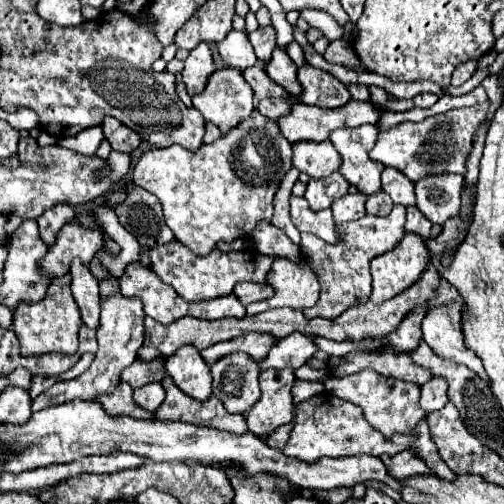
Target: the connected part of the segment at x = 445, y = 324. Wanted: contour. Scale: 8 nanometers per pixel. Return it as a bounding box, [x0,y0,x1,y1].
[422,299,488,381]

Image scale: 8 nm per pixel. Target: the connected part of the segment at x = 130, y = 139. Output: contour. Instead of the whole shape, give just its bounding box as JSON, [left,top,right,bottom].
[102,117,140,151]

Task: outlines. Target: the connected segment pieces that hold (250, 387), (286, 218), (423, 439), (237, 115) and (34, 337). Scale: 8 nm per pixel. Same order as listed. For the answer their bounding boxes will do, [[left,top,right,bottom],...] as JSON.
[[210,353,260,413],[272,169,300,245],[284,393,440,467],[192,67,254,133],[12,275,82,355]]

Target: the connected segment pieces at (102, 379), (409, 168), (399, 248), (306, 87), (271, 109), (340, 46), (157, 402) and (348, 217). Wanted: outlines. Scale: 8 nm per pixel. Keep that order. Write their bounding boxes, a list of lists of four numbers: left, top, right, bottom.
[[32,293,144,409],[370,101,490,181],[372,233,428,303],[298,63,350,107],[256,97,300,119],[324,39,366,71],[134,383,166,411],[332,193,366,223]]

